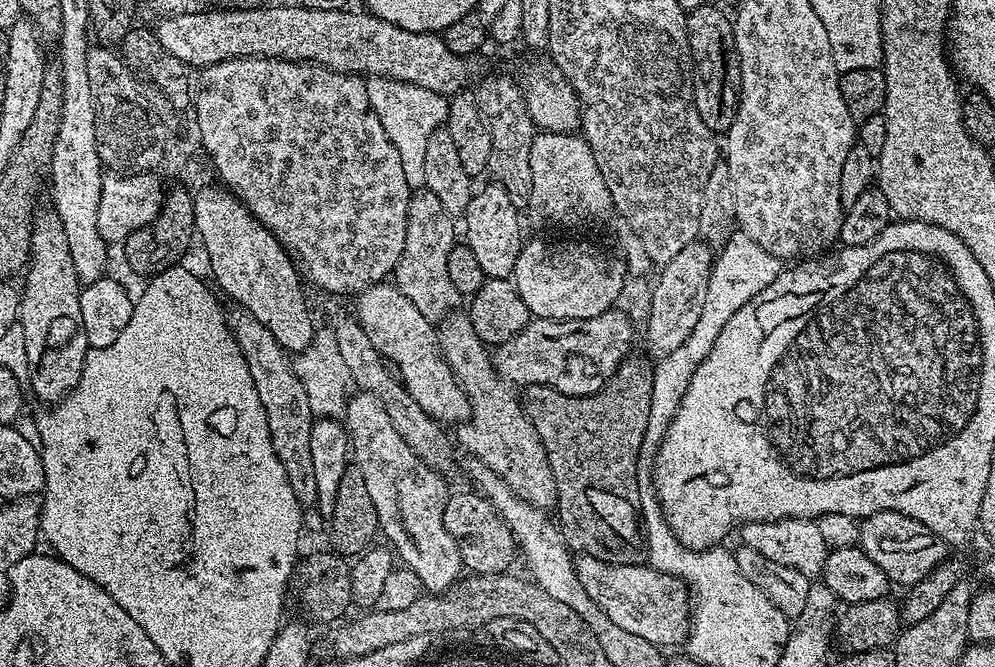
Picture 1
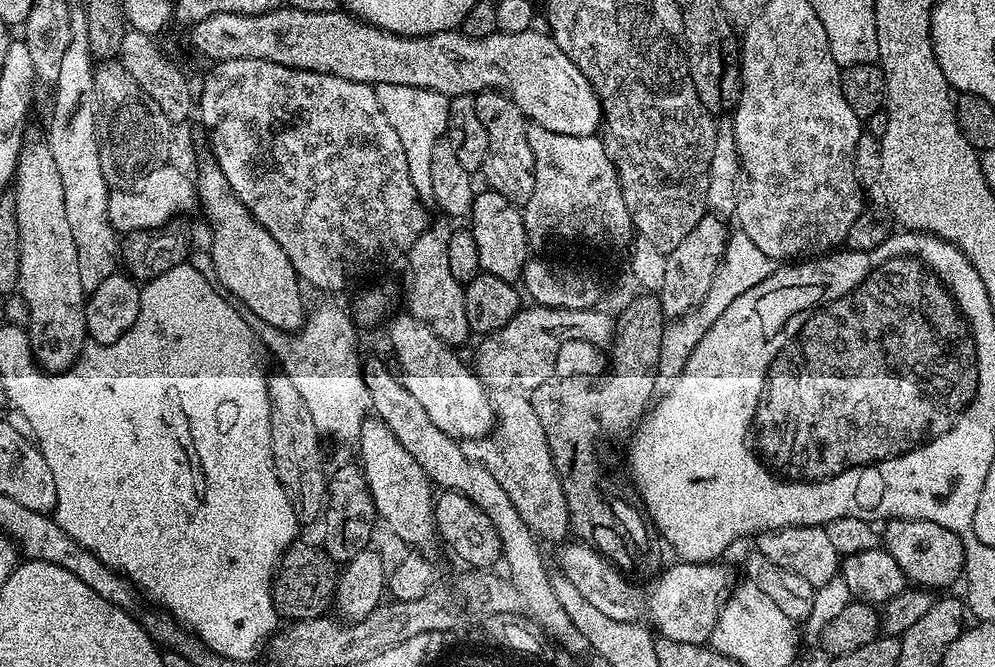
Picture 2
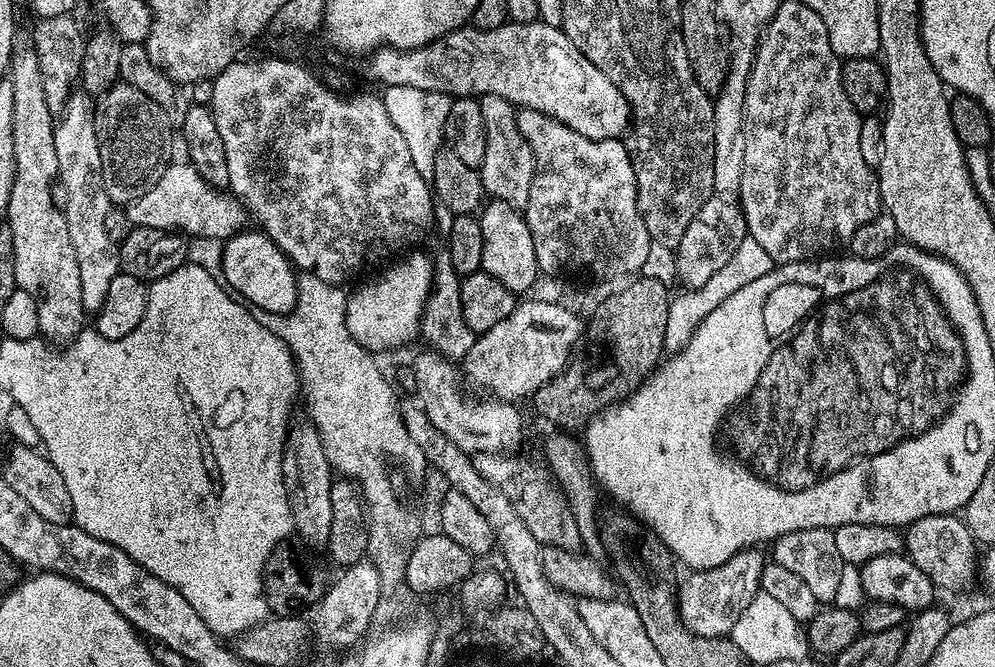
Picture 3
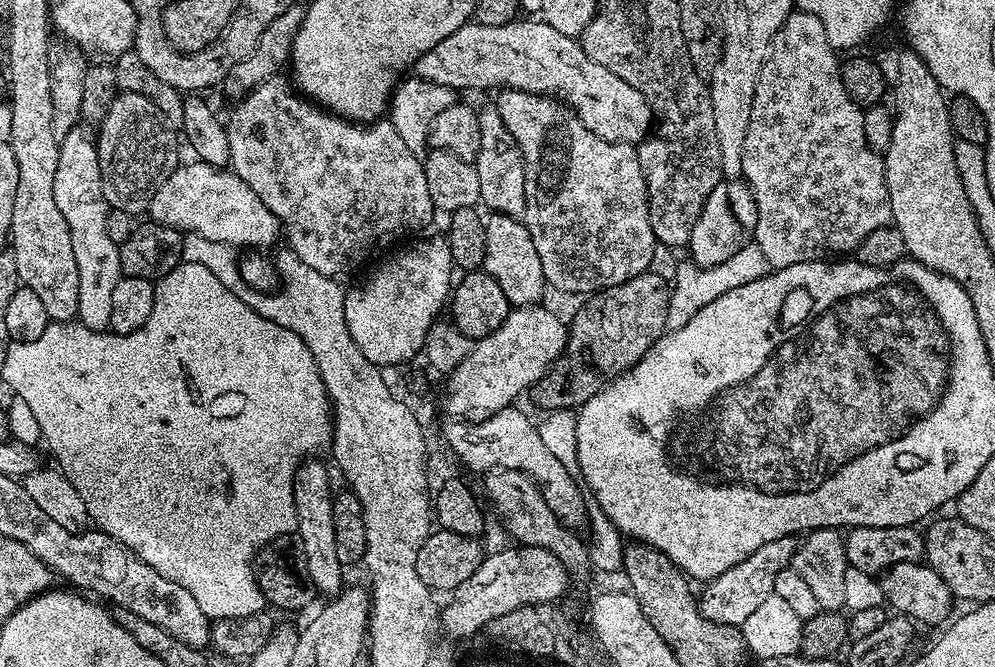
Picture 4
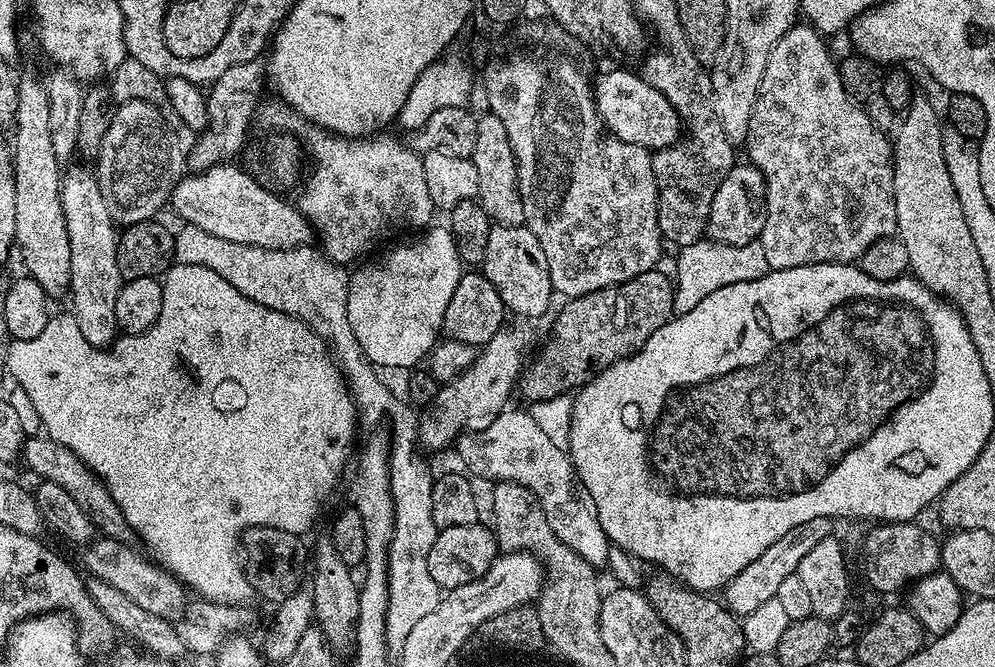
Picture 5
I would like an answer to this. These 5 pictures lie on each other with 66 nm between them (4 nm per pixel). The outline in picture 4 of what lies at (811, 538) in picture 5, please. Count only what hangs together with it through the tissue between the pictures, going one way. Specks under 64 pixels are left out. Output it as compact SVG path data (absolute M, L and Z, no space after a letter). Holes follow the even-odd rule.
M795 535L783 536L774 542L766 542L766 546L758 546L754 554L742 558L738 566L730 566L726 574L718 574L713 580L707 581L703 585L704 593L700 592L698 596L701 614L714 623L743 626L746 618L750 618L750 614L754 614L754 610L762 606L764 599L772 595L774 578L783 568L791 565L797 543Z

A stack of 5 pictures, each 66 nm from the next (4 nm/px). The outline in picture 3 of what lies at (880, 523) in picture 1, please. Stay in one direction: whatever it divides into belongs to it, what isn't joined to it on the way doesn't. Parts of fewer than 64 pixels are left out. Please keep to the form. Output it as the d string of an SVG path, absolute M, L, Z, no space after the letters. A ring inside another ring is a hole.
M959 515L927 516L918 518L907 525L903 533L904 548L909 560L930 578L930 582L937 588L948 592L960 592L978 580L978 541L968 529L967 524Z

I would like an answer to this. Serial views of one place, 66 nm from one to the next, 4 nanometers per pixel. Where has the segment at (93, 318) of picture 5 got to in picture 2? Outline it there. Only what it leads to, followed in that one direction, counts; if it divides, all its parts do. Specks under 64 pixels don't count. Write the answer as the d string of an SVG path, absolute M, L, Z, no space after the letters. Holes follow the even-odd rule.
M80 6L72 8L70 14L70 46L66 54L62 54L62 70L58 70L58 78L54 85L56 101L52 104L52 121L48 124L46 139L54 163L58 165L58 174L62 174L62 194L66 202L66 222L70 222L70 230L74 234L74 246L78 250L78 274L82 278L85 293L93 292L106 278L118 268L118 233L108 220L107 204L110 185L102 174L100 155L98 154L98 101L94 86L94 59L87 46L87 14Z

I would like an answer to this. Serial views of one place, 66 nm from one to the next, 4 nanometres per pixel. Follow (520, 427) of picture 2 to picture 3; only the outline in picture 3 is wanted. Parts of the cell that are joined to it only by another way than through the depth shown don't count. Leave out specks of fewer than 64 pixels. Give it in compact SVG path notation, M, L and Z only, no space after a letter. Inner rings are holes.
M477 452L474 459L478 474L482 474L482 478L497 484L510 497L514 502L514 510L518 510L518 515L522 517L522 522L526 522L530 534L534 534L534 538L538 538L540 545L558 546L562 550L580 552L582 545L578 534L578 522L574 522L574 514L570 510L568 499L564 497L563 492L560 490L560 485L550 478L550 473L543 463L535 464L534 461L527 460L524 456L516 455L502 452Z

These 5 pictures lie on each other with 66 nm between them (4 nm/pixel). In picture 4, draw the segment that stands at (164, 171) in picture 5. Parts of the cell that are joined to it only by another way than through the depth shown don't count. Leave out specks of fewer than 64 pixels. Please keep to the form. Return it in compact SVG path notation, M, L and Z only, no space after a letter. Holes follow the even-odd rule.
M120 92L114 102L108 107L107 114L98 125L100 137L95 137L98 166L102 174L102 194L106 198L109 209L120 212L140 212L149 207L156 188L165 180L166 173L173 167L176 152L172 149L172 136L168 133L166 117L160 107L150 98L142 98L142 94Z

